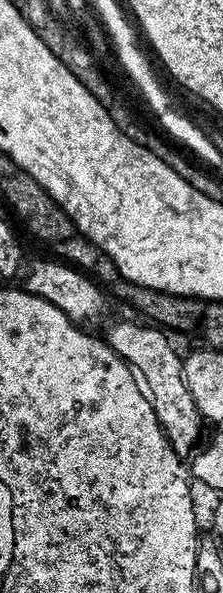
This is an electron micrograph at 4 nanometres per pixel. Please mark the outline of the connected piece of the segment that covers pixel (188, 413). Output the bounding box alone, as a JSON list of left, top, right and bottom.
[106,321,206,459]

